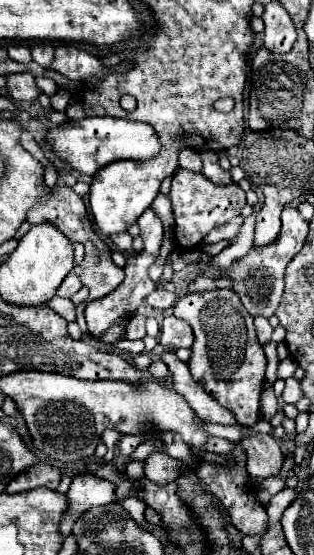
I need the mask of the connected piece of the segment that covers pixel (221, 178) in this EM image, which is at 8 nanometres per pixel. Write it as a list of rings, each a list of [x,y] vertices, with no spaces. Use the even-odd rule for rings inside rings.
[[[201,152],[199,154],[201,160],[203,160],[203,174],[215,182],[215,184],[231,184],[231,178],[229,178],[229,172],[227,170],[221,170],[219,166],[219,156],[215,152]]]

